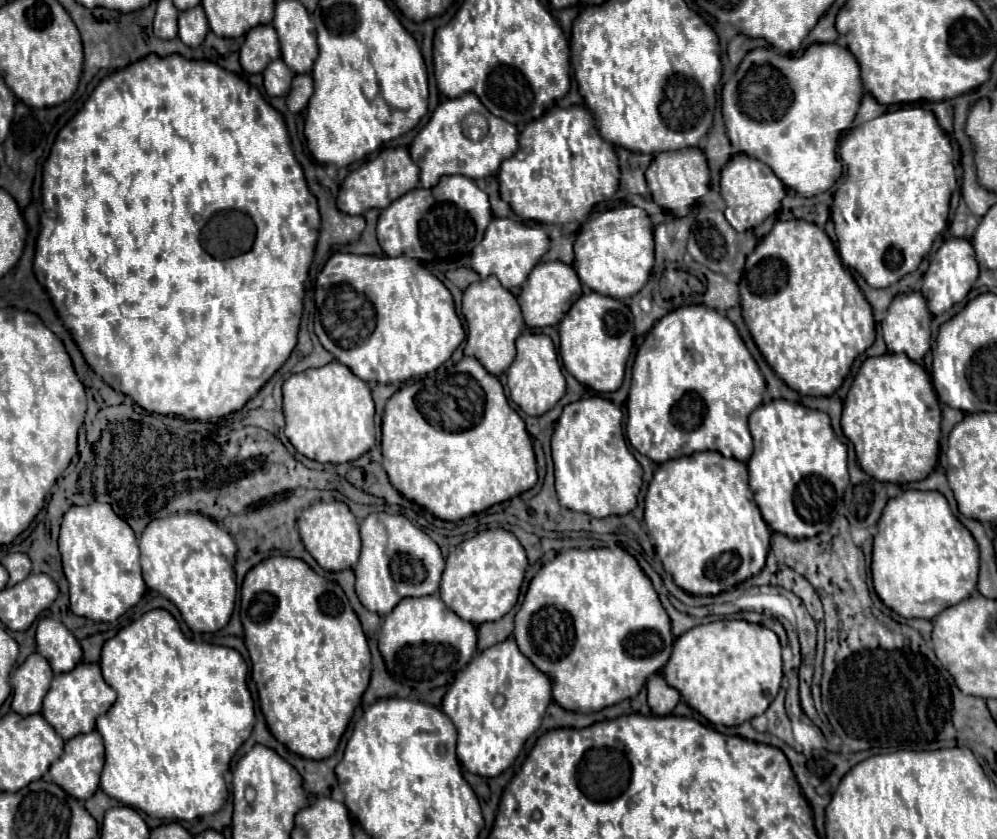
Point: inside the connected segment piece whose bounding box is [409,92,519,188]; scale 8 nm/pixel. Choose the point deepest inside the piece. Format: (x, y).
(440, 148)

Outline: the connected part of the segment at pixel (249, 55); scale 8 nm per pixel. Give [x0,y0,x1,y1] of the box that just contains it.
[241,24,279,74]

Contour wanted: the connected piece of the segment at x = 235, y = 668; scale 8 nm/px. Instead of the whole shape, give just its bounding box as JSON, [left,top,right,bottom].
[97,608,255,820]

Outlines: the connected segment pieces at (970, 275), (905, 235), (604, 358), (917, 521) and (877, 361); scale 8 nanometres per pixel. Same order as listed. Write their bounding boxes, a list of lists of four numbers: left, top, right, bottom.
[[923,238,979,314],[831,106,957,288],[559,292,633,392],[873,490,979,618],[843,354,941,482]]

